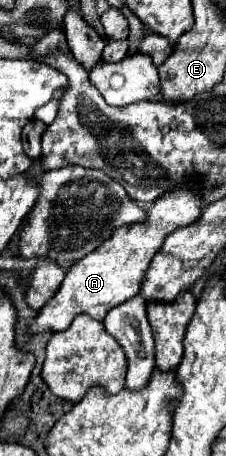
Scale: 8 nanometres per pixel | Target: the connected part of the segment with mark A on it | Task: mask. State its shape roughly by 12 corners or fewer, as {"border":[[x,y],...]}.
{"border":[[190,185],[166,193],[146,223],[112,233],[70,267],[28,327],[102,321],[138,295],[168,233],[202,211]]}

